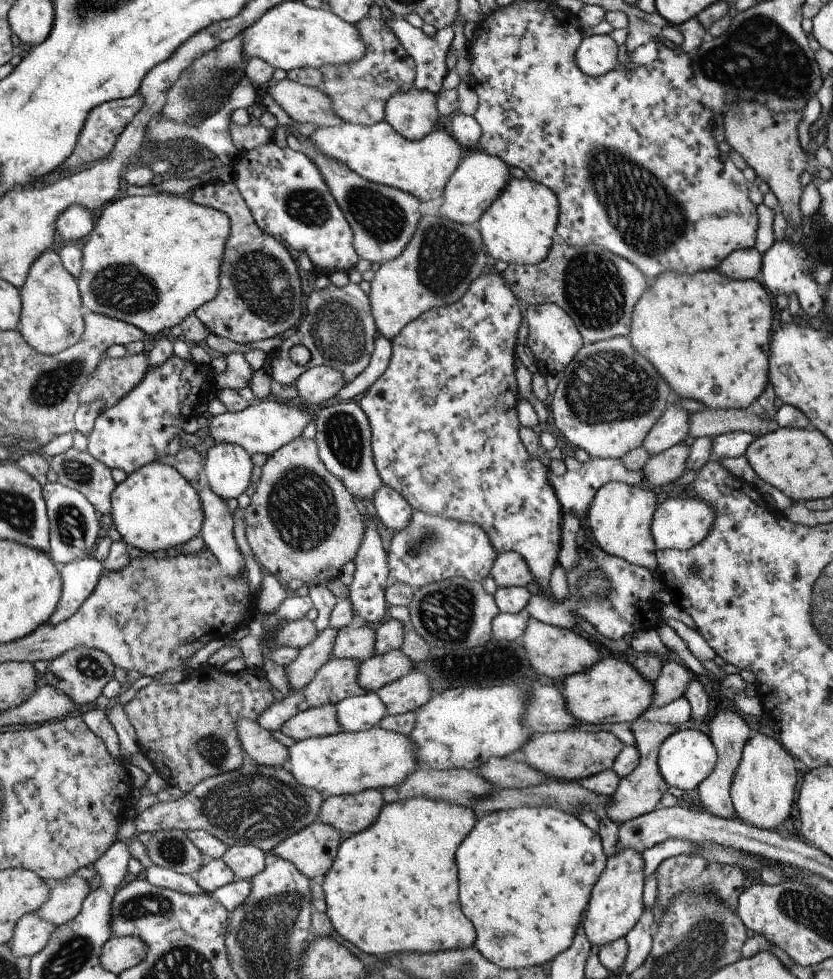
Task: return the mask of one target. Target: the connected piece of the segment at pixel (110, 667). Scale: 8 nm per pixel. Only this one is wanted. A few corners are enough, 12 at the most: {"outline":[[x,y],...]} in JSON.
{"outline":[[78,646],[48,662],[42,683],[79,707],[112,676],[108,654]]}

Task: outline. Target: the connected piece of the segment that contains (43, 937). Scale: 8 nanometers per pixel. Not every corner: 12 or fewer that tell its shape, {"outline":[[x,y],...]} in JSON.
{"outline":[[30,913],[8,944],[14,956],[33,957],[56,924]]}

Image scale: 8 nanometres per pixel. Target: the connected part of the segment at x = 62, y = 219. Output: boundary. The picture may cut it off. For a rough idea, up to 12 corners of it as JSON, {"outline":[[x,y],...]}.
{"outline":[[74,204],[58,216],[56,233],[67,243],[86,238],[96,215]]}

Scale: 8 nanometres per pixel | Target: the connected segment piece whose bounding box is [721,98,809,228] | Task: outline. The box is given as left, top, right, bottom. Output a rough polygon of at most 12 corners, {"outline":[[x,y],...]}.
{"outline":[[738,98],[721,117],[728,149],[768,184],[792,228],[809,154],[803,111]]}

